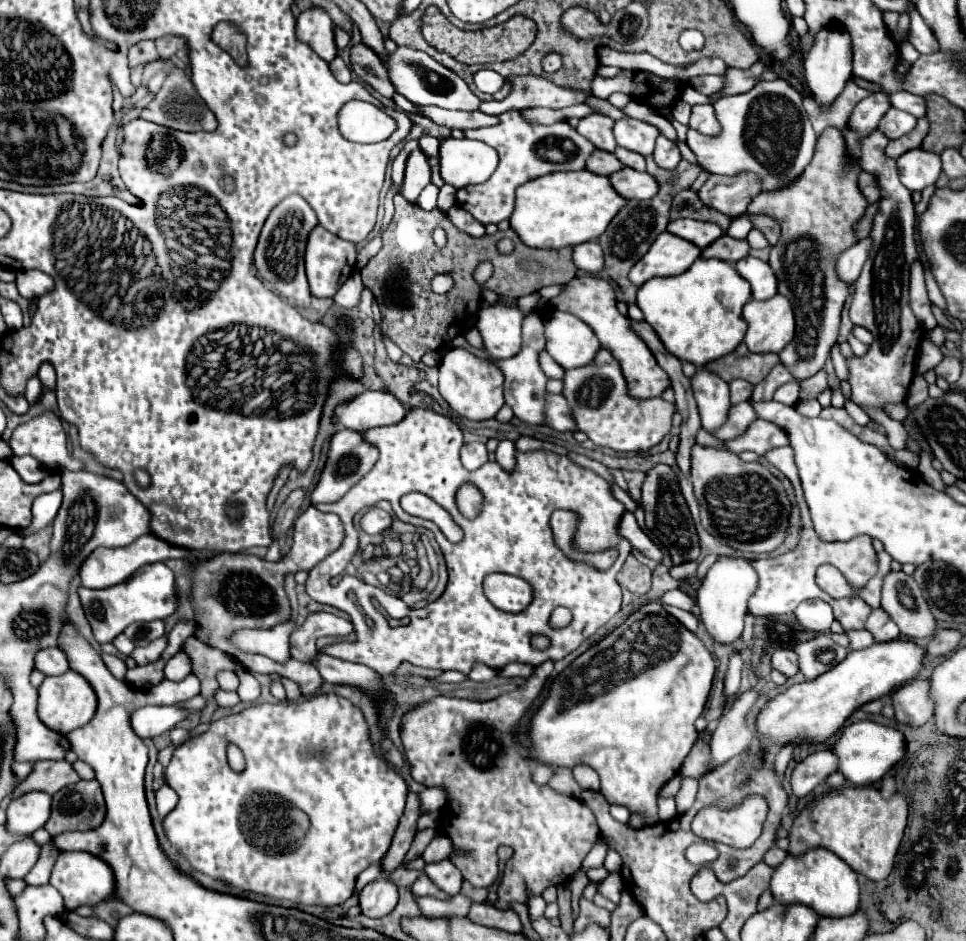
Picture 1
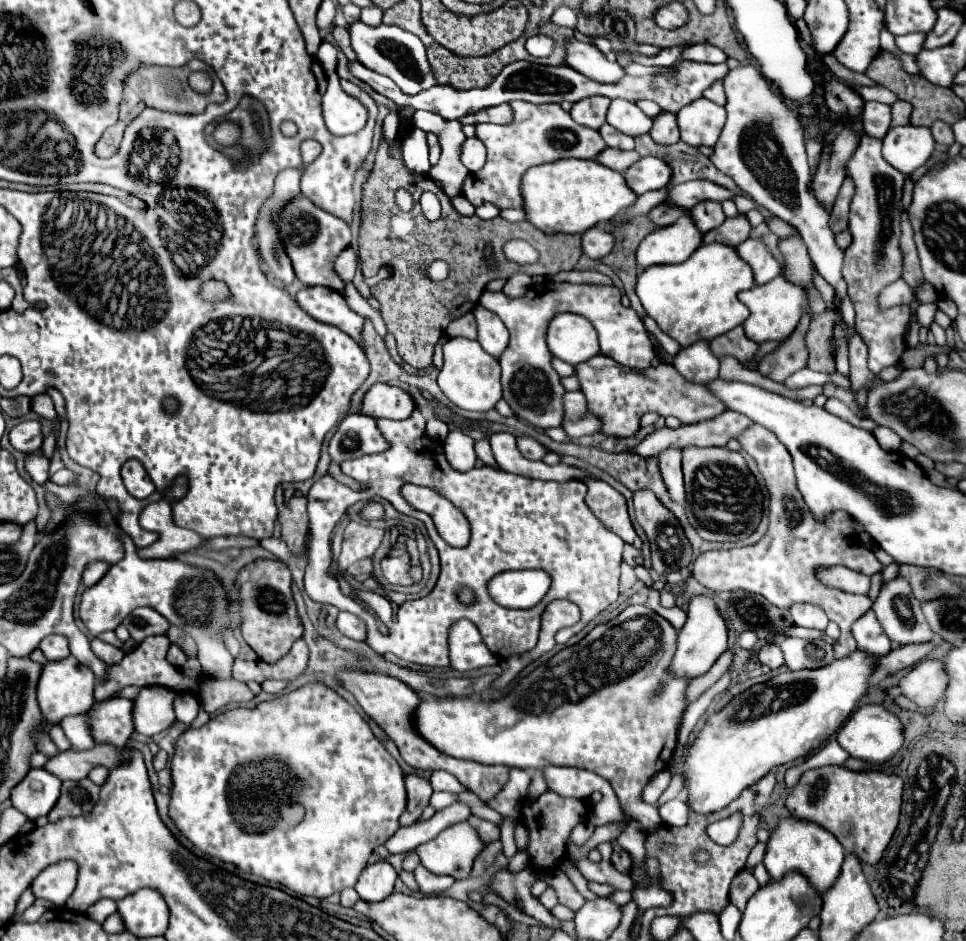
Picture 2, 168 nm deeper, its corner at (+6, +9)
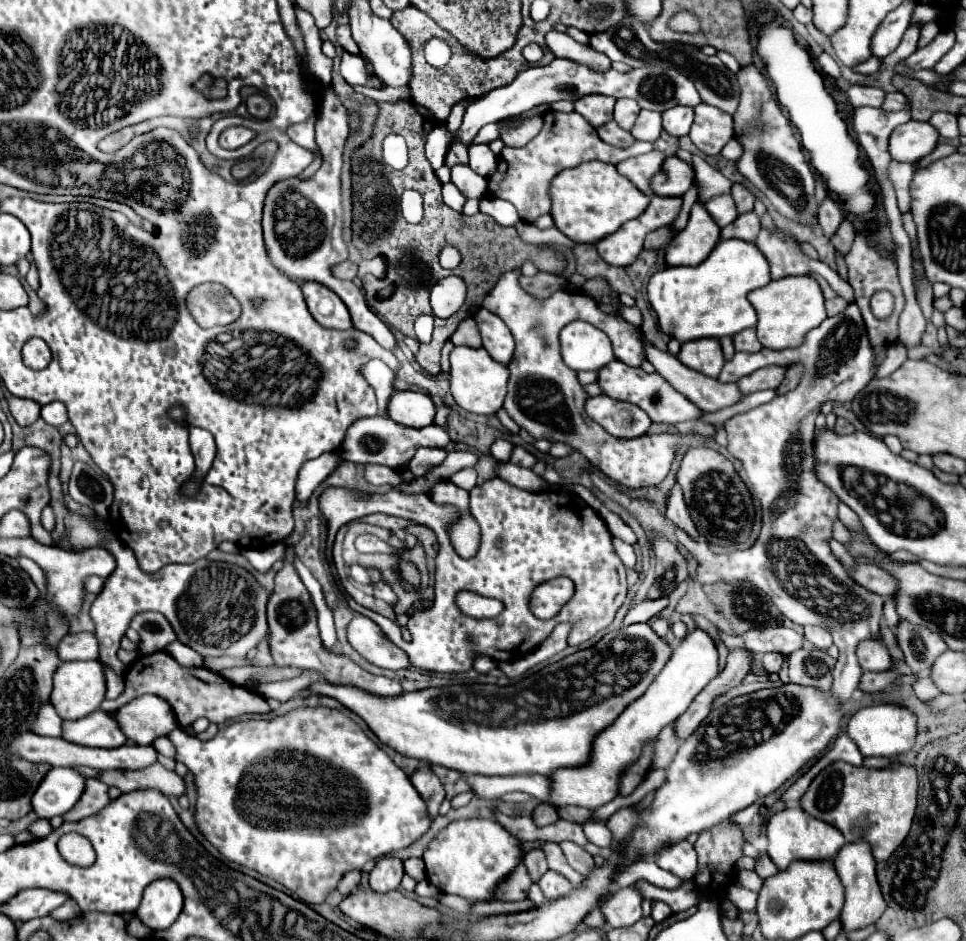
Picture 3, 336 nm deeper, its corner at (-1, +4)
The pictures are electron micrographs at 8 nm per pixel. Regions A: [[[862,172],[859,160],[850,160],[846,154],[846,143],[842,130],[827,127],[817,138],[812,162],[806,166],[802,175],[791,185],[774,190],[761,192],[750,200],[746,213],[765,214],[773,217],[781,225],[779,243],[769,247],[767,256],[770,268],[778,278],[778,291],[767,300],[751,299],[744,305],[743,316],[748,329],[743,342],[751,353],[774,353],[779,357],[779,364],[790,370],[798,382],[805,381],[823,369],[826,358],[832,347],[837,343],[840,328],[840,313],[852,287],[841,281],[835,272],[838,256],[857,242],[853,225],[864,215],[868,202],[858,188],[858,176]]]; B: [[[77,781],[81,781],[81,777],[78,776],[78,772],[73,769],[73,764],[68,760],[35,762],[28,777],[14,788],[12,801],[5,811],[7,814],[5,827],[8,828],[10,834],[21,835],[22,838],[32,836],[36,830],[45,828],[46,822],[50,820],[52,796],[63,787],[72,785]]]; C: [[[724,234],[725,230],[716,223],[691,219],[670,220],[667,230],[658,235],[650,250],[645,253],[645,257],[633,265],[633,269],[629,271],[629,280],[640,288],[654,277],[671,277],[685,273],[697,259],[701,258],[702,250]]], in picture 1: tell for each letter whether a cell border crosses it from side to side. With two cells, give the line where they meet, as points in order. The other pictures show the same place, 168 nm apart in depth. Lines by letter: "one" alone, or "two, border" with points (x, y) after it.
A: two, border (777, 292), (784, 295), (790, 302), (795, 320), (793, 338), (777, 354)
B: two, border (51, 796), (42, 790), (29, 790), (22, 795), (12, 797)
C: two, border (667, 231), (693, 242), (702, 249)

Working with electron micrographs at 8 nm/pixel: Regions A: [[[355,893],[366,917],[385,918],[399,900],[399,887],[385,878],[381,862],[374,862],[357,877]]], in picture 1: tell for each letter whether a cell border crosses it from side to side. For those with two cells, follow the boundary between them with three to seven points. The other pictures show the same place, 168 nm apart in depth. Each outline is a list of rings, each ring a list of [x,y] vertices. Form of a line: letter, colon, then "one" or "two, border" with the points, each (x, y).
A: two, border (384, 875), (380, 875), (375, 880), (366, 884), (357, 893)

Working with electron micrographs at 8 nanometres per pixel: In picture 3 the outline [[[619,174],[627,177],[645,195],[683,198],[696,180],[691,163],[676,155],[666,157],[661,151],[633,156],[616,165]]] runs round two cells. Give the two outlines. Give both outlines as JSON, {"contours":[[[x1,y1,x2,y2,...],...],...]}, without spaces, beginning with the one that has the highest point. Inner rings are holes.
{"contours":[[[652,149,649,153,621,161,616,165,616,168,619,174,627,177,639,191,645,193,645,195,652,196,651,180,654,180,654,176,659,174,664,161,667,159,668,157,663,155,661,151]],[[673,155,664,161,661,171,651,180,650,186,652,194,683,198,695,180,695,168,691,163]]]}

